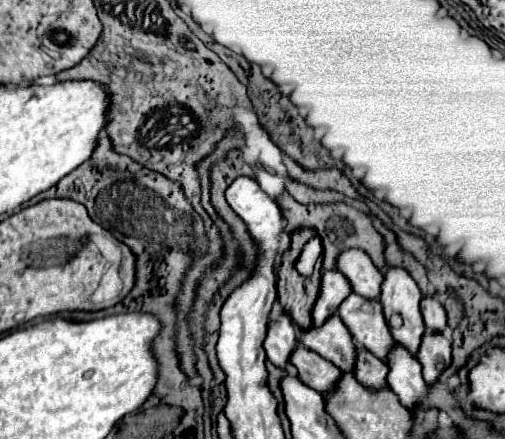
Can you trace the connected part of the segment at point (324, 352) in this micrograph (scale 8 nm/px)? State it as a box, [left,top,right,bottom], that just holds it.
[301,315,357,371]

